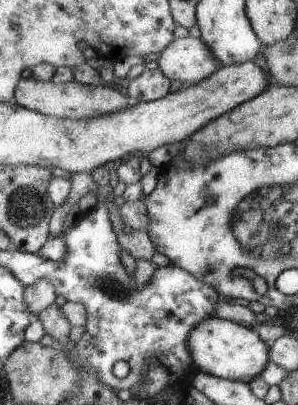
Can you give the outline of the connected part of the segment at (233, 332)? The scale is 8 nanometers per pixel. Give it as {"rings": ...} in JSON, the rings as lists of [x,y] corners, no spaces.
{"rings":[[[210,316],[198,322],[187,337],[193,366],[197,371],[232,381],[250,383],[269,362],[269,347],[252,328],[230,320]]]}

